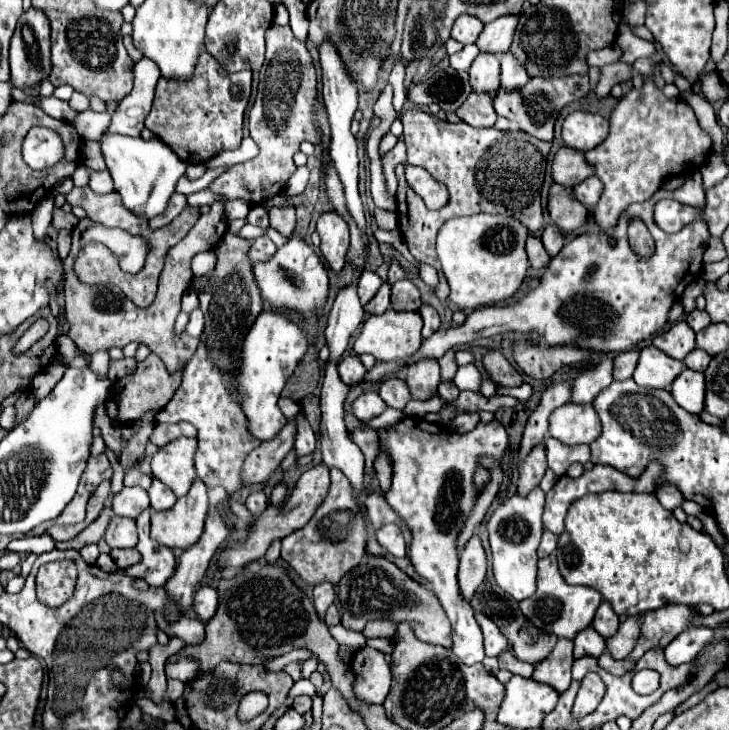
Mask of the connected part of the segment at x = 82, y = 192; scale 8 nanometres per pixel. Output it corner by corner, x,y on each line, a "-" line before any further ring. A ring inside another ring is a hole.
88,185
86,187
74,187
68,195
66,195
66,203
80,205
82,209
88,211
88,217
94,219
96,223
102,225
110,225
110,227
146,227
148,229
148,221
144,217
136,217
134,213
128,213
128,209
124,209
120,195
108,193
108,195
96,195

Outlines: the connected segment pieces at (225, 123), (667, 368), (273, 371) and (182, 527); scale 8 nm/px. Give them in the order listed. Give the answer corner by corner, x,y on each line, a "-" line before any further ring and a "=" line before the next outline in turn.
202,51
194,77
188,83
176,83
164,77
158,79
146,127
170,145
180,159
186,159
186,163
206,163
220,151
240,147
250,89
252,71
228,73
212,55
=
656,347
640,349
640,359
634,371
634,381
642,387
668,389
670,383
682,373
684,363
668,357
=
262,311
254,321
242,347
242,365
234,383
234,391
242,397
242,409
248,417
250,431
254,437
268,441
276,437
278,429
284,427
284,415
278,409
276,401
286,379
292,375
294,367
304,357
306,347
306,333
284,315
276,311
=
194,479
186,497
180,497
172,509
152,513
152,539
170,549
188,549
202,535
206,511
206,485

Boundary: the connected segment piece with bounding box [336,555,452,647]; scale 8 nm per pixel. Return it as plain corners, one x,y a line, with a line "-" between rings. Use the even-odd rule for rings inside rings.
366,555
366,559
344,575
336,585
338,609
342,615
342,625
352,631
362,631
364,625
372,619
388,619
392,623
412,625
414,635
420,641
450,647
450,621
438,601
438,597
412,577
408,577
400,567
382,555

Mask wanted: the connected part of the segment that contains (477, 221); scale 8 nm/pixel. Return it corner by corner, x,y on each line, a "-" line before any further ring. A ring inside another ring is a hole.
478,213
470,217
448,219
440,229
436,243
442,273
450,285
448,301
460,311
472,311
476,307
494,305
512,297
528,271
528,259
524,251
528,235
528,229
514,217

